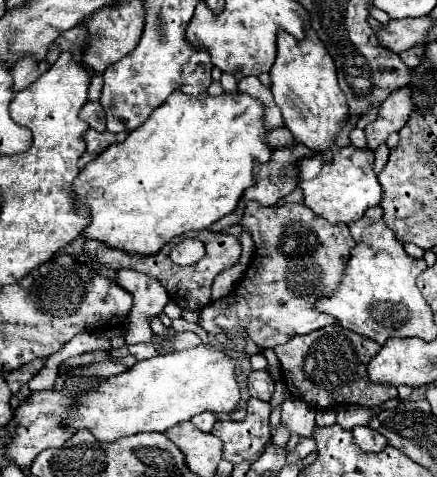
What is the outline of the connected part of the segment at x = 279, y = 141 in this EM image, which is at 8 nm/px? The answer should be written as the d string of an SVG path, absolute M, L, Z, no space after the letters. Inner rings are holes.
M287 127L277 128L267 133L265 143L271 148L289 147L293 136Z

